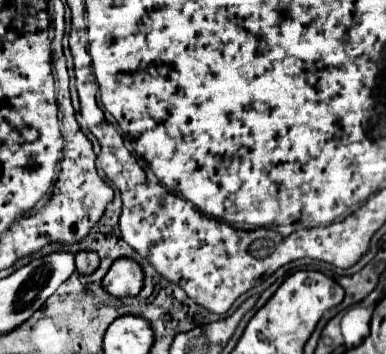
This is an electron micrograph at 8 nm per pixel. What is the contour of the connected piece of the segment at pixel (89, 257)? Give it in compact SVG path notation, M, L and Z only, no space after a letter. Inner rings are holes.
M80 251L76 255L76 261L78 261L78 273L82 273L82 275L90 275L100 265L98 253L94 253L94 251Z

